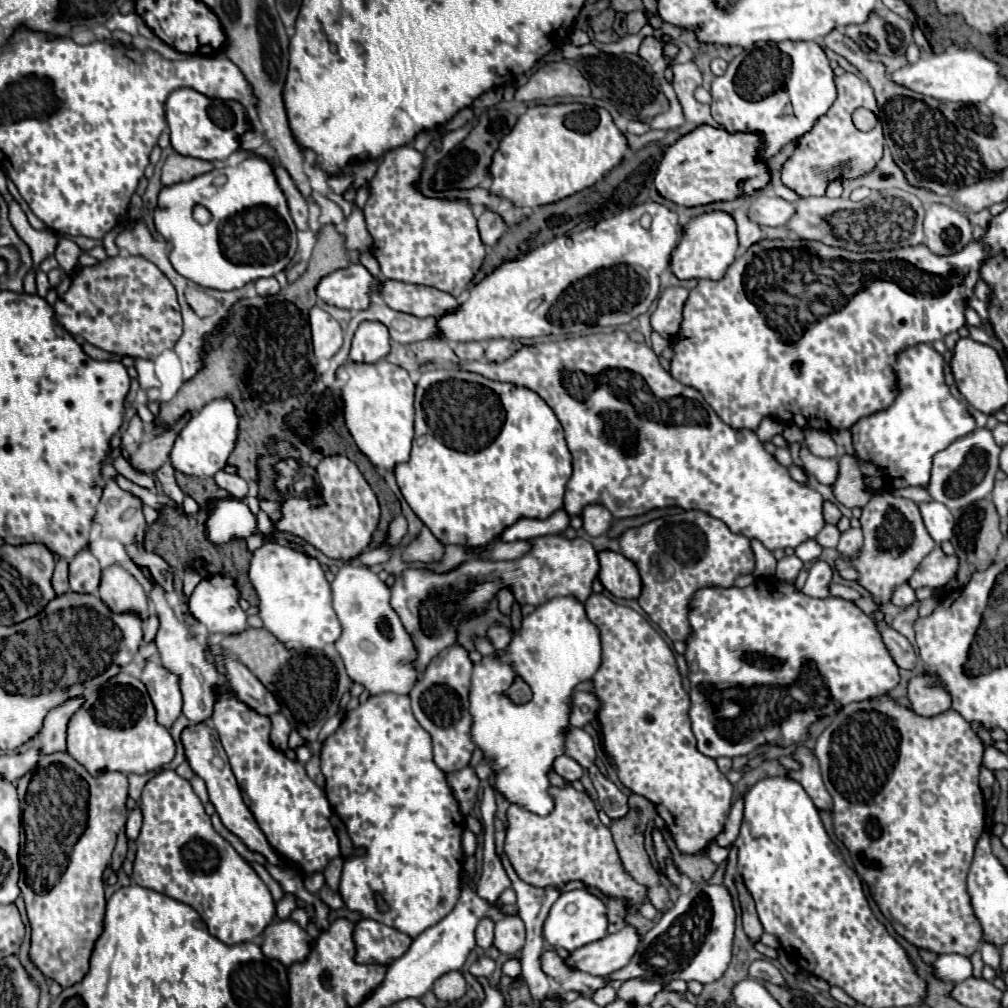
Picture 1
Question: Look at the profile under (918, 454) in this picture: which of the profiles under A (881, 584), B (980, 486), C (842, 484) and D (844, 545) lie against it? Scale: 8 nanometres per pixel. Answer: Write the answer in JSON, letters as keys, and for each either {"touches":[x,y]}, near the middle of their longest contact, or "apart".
{"A":{"touches":[882,492]},"B":{"touches":[943,449]},"C":{"touches":[862,474]},"D":"apart"}

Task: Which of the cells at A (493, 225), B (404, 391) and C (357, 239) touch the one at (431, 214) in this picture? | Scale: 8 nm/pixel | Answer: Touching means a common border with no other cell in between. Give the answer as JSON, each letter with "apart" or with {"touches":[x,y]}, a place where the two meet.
{"A":{"touches":[479,232]},"B":"apart","C":{"touches":[367,228]}}

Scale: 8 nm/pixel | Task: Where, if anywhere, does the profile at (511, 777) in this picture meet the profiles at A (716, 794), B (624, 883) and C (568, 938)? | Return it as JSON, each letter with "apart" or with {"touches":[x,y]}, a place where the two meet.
{"A":{"touches":[598,636]},"B":{"touches":[534,811]},"C":"apart"}

